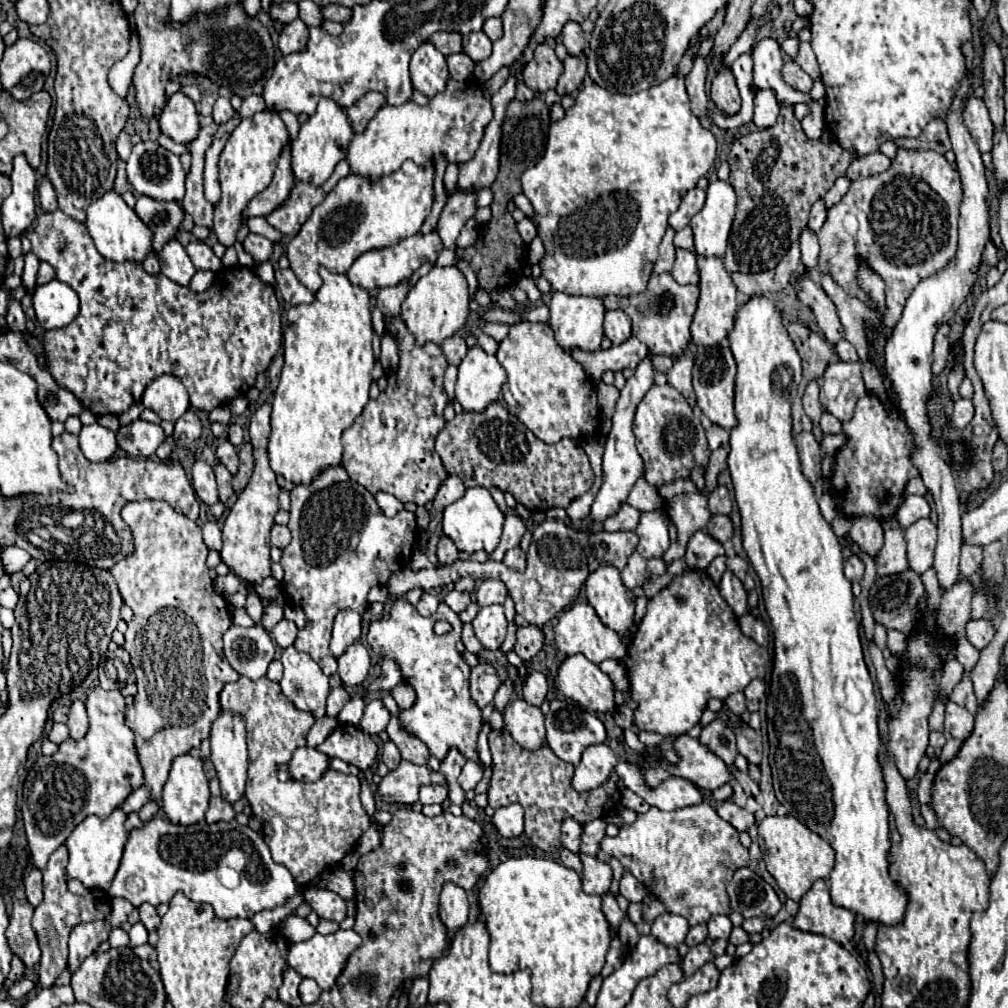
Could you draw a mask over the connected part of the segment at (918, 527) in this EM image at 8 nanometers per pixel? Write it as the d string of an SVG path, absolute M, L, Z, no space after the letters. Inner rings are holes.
M919 519L905 529L907 559L915 573L925 573L933 565L933 553L937 543L937 527L931 519Z

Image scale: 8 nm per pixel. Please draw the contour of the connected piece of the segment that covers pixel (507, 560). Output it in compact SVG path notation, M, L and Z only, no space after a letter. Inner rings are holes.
M515 547L515 549L511 549L511 551L507 551L505 553L505 557L503 557L503 563L509 567L509 569L513 569L513 571L525 571L525 553L523 553L523 549L521 547Z

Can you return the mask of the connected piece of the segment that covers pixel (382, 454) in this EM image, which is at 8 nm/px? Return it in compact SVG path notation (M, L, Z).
M399 315L385 317L385 329L387 333L395 339L397 349L399 349L399 367L393 375L387 377L387 387L381 391L377 399L371 399L367 407L363 409L361 417L343 433L343 469L349 473L353 481L369 489L369 493L377 495L379 491L391 493L397 497L401 503L415 503L415 505L425 505L435 499L439 487L447 479L447 473L443 469L441 457L435 451L435 437L443 429L445 419L443 411L445 407L453 401L445 387L443 387L443 373L447 369L447 359L437 343L425 343L417 345L413 333L405 329L405 323L401 321Z

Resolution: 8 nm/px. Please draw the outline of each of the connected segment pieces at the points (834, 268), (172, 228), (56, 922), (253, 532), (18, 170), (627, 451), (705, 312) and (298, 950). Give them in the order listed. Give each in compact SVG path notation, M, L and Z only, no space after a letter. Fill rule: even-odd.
M899 149L893 159L889 171L865 179L857 179L851 183L849 193L829 209L827 221L817 233L821 255L819 255L819 271L829 273L851 297L861 299L865 305L873 307L869 297L857 285L857 257L861 257L879 277L885 281L887 309L883 313L885 327L893 327L901 319L901 309L909 293L915 285L941 271L957 251L957 219L959 219L959 203L961 203L961 181L959 173L947 163L947 159L933 151L905 151Z
M141 195L137 199L135 213L151 229L151 251L143 261L143 269L151 275L159 273L159 251L179 233L185 217L183 207L177 201L157 201Z
M61 845L51 857L47 867L43 869L43 885L45 885L45 897L43 901L35 907L35 915L33 915L33 929L39 937L39 947L43 951L41 955L41 963L39 963L39 983L41 987L51 987L53 981L59 977L59 973L65 969L67 965L67 941L69 941L69 933L73 927L81 925L81 923L102 920L109 915L109 895L103 893L99 889L88 889L86 895L73 894L67 889L65 883L65 865L67 865L67 849L65 845Z
M263 403L249 423L249 439L253 445L255 467L247 487L239 493L235 505L229 509L229 515L223 523L223 549L221 559L223 563L241 575L249 583L261 583L265 577L271 575L271 559L269 559L269 531L273 527L273 517L279 511L277 495L279 485L275 473L267 461L267 437L269 437L269 417L271 417L271 403Z
M23 155L13 159L13 193L1 205L1 217L7 237L19 237L35 219L35 171Z
M649 353L639 363L633 377L627 379L625 387L621 389L621 397L617 401L617 409L615 409L615 415L613 415L613 429L607 435L607 445L605 445L605 455L603 455L603 477L605 477L605 481L603 481L603 487L599 489L599 493L595 497L595 503L591 507L591 513L589 513L589 517L595 519L595 521L603 521L609 515L613 515L619 509L619 505L627 499L627 495L629 495L631 487L635 485L635 481L639 477L643 477L643 459L639 457L639 453L635 449L635 437L633 437L633 431L631 431L631 423L633 423L635 407L639 405L643 395L653 385L655 371L653 371L651 359L653 359L653 353Z
M697 255L697 265L699 265L699 275L701 275L701 297L699 305L693 317L691 325L691 339L697 345L717 345L727 337L727 333L733 329L733 321L737 315L737 289L731 281L731 275L725 269L723 257L701 257Z
M335 931L335 933L329 933L329 935L321 935L321 933L315 933L311 939L307 941L301 941L301 943L293 943L289 947L289 957L287 957L287 963L291 969L295 969L301 977L311 977L317 981L317 985L321 989L331 989L337 975L341 973L347 957L359 949L361 945L361 937L355 933L355 931Z

